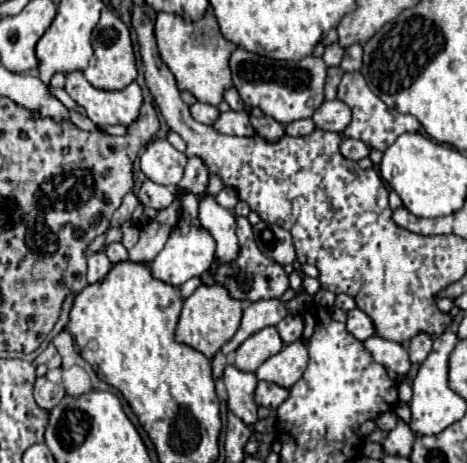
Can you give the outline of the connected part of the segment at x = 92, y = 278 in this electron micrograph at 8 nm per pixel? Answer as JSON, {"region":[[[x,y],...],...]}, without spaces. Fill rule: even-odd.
{"region":[[[97,251],[97,253],[89,255],[87,265],[89,265],[89,271],[87,271],[87,281],[89,283],[101,281],[107,275],[107,271],[111,269],[111,261],[107,259],[107,255],[103,251]]]}

